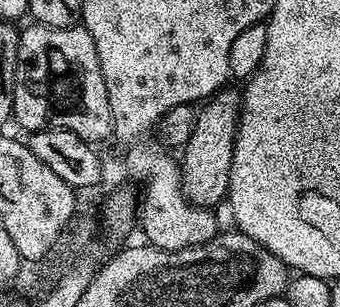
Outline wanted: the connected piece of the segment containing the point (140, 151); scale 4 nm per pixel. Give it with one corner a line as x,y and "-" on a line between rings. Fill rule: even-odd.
160,143
133,144
125,152
125,168
133,176
145,176
145,189
139,192
139,207
135,213
141,232
154,248
165,252
199,246
219,231
214,213
195,206
181,189
181,165
178,157

